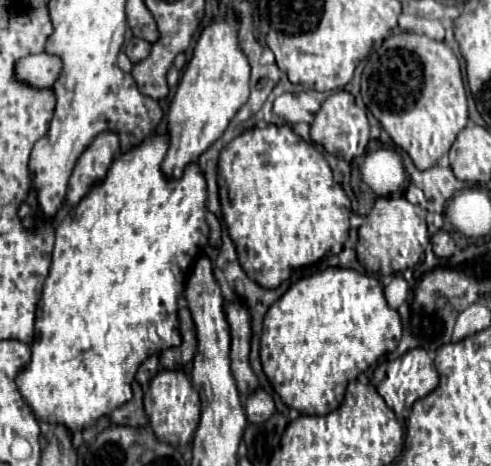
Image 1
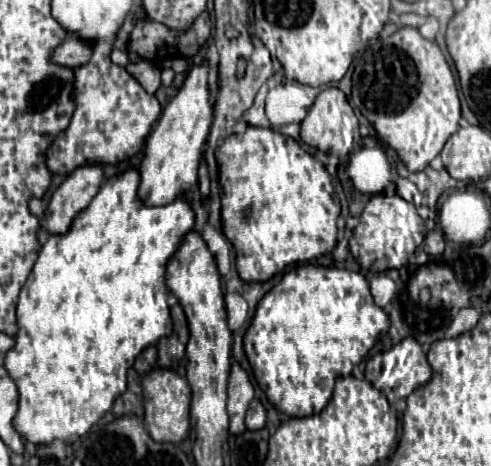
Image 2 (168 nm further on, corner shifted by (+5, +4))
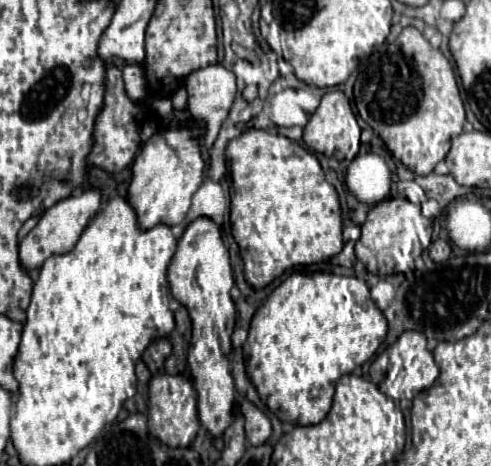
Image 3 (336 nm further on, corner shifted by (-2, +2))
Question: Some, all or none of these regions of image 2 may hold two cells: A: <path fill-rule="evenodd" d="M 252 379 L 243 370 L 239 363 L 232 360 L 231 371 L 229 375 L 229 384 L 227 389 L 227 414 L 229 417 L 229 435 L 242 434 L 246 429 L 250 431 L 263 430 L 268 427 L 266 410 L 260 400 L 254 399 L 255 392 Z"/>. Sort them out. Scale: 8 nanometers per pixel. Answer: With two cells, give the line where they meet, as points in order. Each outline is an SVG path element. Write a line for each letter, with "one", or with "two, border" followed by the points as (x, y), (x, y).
A: two, border (253, 398), (248, 404), (244, 416), (246, 428)

